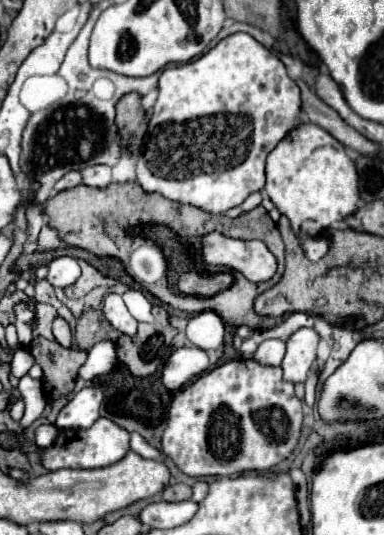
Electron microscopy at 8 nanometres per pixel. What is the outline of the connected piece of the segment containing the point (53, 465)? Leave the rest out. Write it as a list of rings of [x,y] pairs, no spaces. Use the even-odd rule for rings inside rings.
[[[97,419],[93,427],[85,431],[63,431],[59,433],[55,445],[49,449],[43,449],[43,467],[49,471],[55,469],[97,469],[97,467],[109,467],[123,459],[129,453],[129,433],[121,429],[111,419]]]

